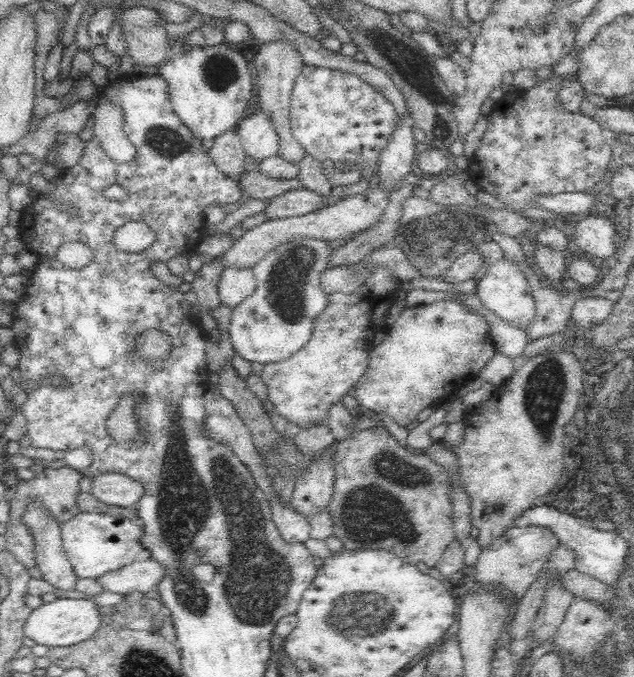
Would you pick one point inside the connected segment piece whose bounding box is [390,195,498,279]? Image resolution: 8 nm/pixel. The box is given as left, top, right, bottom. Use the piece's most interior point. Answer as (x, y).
(432, 236)

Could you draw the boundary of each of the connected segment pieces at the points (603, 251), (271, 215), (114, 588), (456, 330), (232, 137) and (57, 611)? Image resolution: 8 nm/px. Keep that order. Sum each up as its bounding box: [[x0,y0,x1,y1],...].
[[574,213,615,264],[262,189,327,220],[94,558,164,595],[353,300,496,426],[209,129,247,180],[24,597,102,649]]

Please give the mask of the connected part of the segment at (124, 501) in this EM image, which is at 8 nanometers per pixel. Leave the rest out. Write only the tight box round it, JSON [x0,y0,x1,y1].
[92,472,144,507]

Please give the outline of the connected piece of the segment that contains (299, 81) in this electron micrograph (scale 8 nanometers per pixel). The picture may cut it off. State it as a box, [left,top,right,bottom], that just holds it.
[290,65,400,179]

